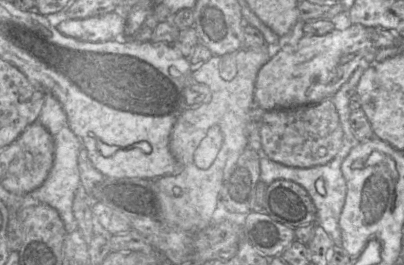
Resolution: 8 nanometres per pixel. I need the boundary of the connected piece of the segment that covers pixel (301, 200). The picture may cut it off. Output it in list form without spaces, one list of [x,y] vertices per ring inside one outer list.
[[[279,179],[268,185],[265,213],[291,228],[316,223],[317,209],[309,193],[299,184]]]

